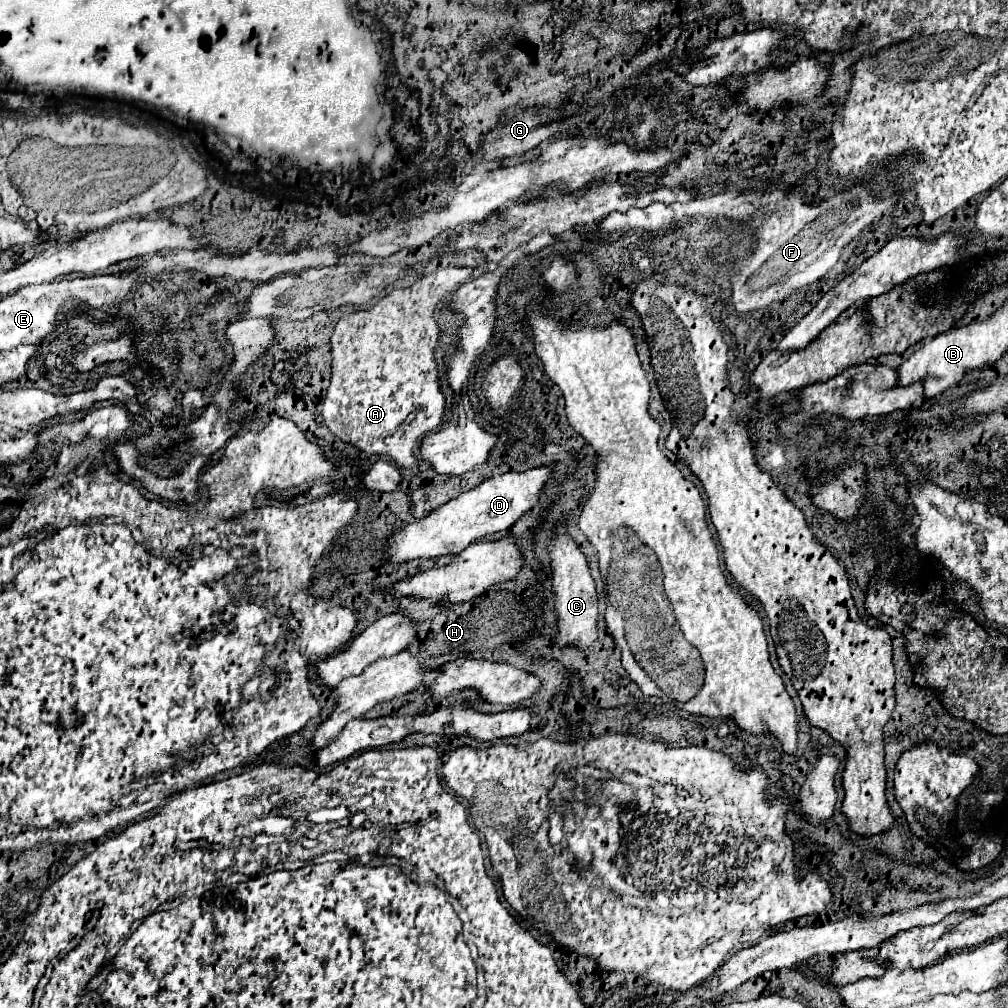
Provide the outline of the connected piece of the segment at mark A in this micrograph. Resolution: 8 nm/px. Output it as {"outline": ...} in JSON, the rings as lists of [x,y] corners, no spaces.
{"outline":[[[442,268],[422,276],[416,284],[392,290],[382,300],[346,312],[332,332],[332,382],[324,398],[324,422],[340,440],[366,454],[378,454],[402,468],[416,468],[414,448],[424,432],[440,428],[444,396],[434,362],[434,346],[440,338],[436,314],[440,302],[476,270]]]}

